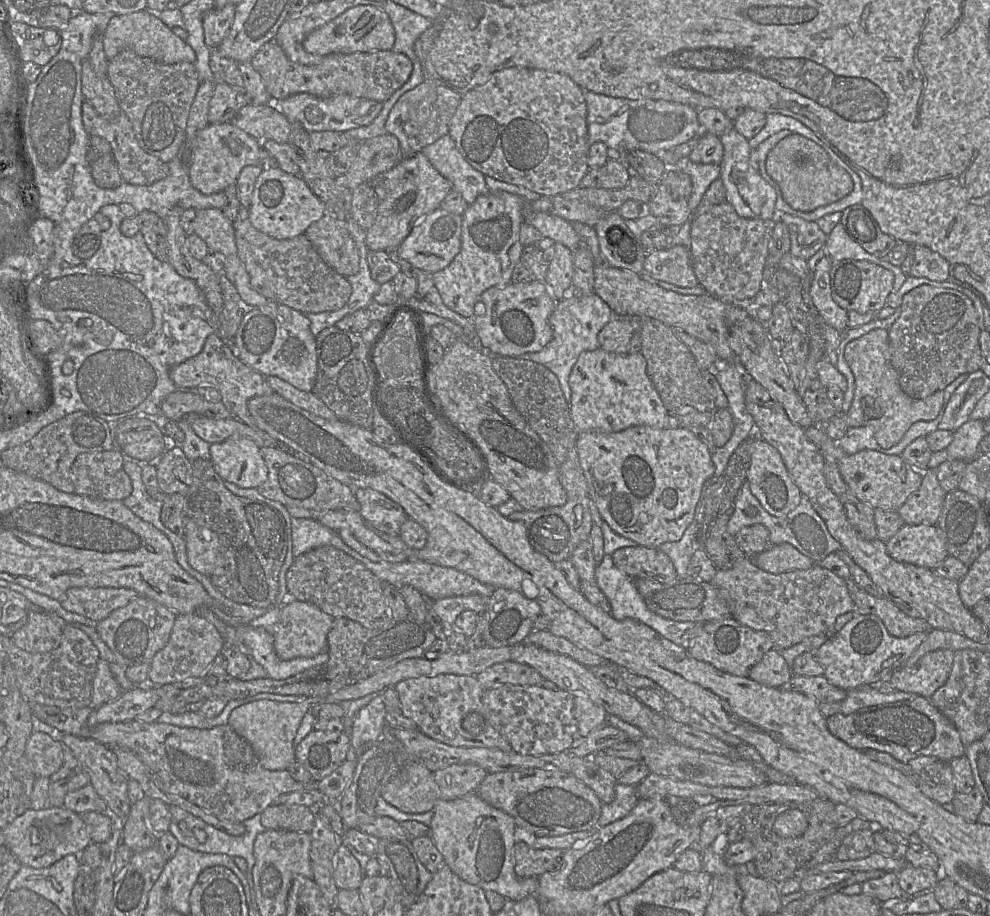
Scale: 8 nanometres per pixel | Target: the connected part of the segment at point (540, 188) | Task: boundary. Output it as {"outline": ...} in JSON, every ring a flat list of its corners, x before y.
{"outline":[[509,67,495,72,486,83,462,95,460,103,450,121,448,134,454,140,456,148,465,160,474,169,484,175,509,184,523,186,541,196,560,196,567,191,580,187,581,180,590,169,588,153,591,144,589,144,587,114,588,110,584,98,584,91,569,76,542,69]]}

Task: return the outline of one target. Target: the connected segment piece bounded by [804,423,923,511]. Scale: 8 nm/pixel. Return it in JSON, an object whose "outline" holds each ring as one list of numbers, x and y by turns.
{"outline":[[815,423,804,428,805,435,823,455,825,462,837,464,848,489,863,503,874,509,897,511,916,492,923,479,923,472,911,467,901,455,887,455,875,450,864,449,855,454,847,454,839,443,828,436,825,423]]}

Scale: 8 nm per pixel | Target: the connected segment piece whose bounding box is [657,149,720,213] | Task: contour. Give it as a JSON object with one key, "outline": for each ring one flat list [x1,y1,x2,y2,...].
{"outline":[[664,150,657,153,664,164,668,168,680,170,687,173,692,182,692,193,688,199,689,208,693,211,701,202,701,199,708,189,709,185,720,177,720,167,714,164,701,164,692,162,688,157,679,159,675,156,673,151]]}

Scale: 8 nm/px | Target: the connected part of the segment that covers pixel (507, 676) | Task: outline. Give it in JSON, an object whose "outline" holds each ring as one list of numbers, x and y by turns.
{"outline":[[511,660,494,664,475,677,485,690,504,684,542,686,544,681,534,668]]}

